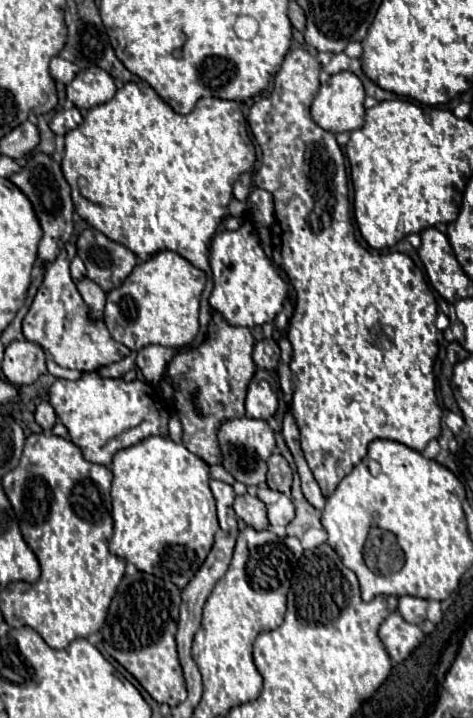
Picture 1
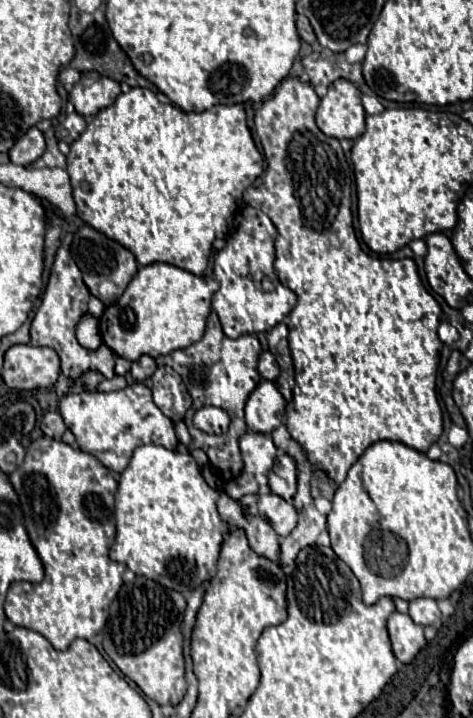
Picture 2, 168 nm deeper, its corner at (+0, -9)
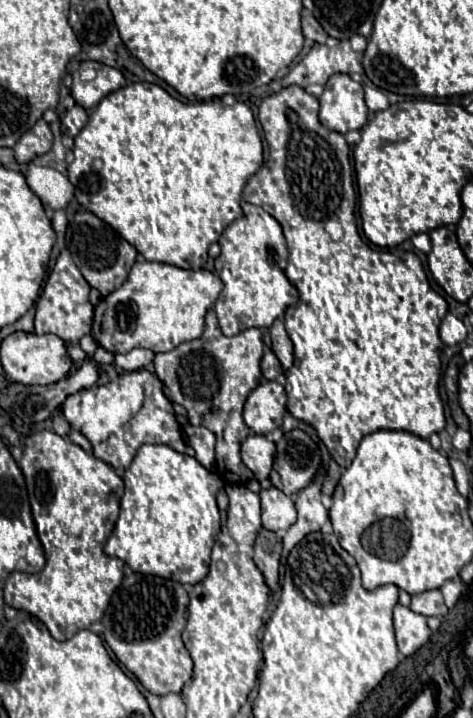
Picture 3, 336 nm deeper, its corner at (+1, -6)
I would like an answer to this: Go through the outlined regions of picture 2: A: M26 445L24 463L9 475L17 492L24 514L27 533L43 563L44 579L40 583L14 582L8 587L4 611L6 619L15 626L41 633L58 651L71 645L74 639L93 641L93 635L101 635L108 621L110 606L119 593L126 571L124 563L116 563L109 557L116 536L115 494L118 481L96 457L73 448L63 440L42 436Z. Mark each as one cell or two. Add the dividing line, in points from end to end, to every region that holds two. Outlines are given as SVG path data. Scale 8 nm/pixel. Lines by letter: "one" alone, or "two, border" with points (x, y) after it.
A: one

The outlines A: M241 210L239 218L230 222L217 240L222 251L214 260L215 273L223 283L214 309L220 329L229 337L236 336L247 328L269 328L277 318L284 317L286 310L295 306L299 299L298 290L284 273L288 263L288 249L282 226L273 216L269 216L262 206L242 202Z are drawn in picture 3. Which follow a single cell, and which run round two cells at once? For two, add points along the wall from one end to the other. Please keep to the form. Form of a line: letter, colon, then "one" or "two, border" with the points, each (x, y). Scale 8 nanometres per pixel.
A: one

